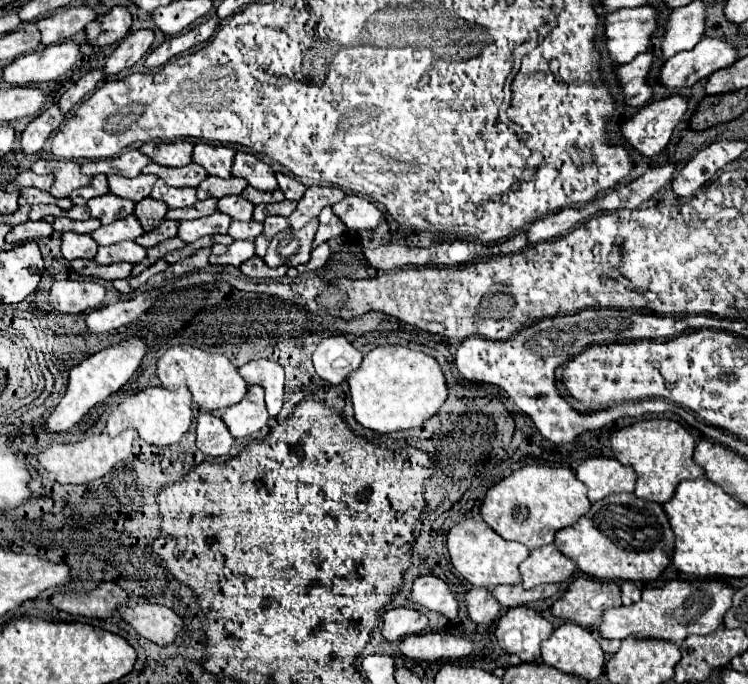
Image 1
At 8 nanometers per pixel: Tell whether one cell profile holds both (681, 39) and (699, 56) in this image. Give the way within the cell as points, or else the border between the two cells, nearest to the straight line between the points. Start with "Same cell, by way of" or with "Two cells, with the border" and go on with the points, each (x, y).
Two cells, with the border (665, 62), (668, 59), (670, 59), (670, 57), (673, 57), (674, 55), (681, 53), (682, 51), (691, 51), (703, 39), (704, 36)

